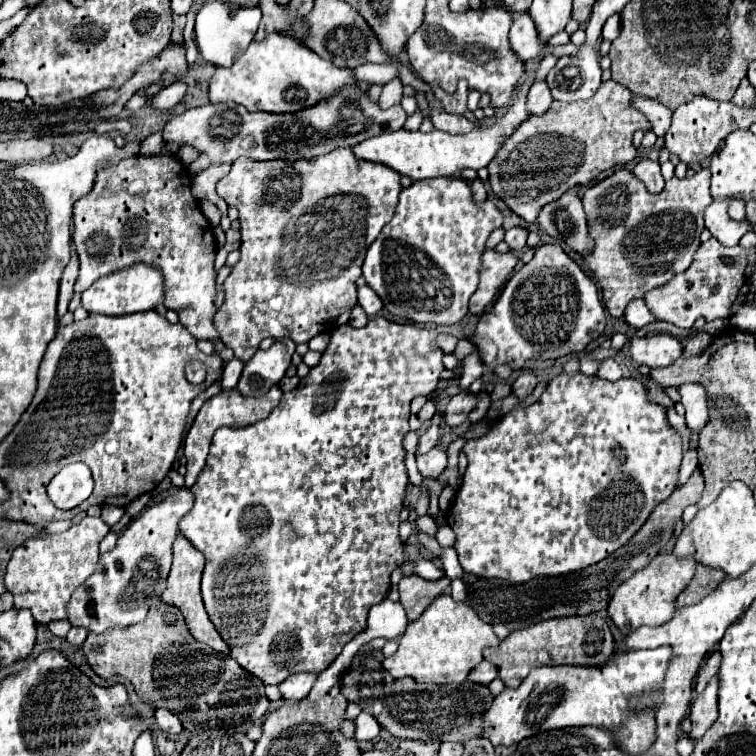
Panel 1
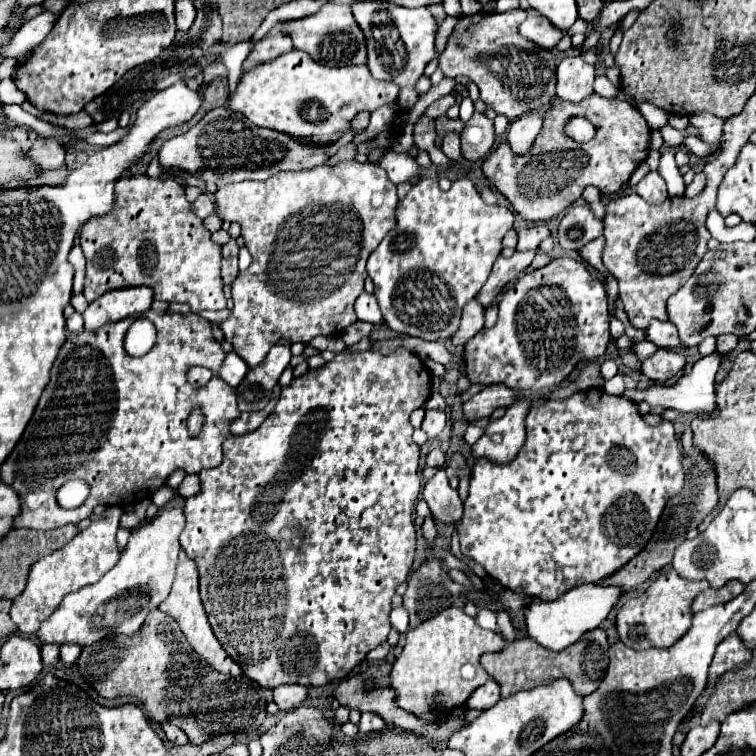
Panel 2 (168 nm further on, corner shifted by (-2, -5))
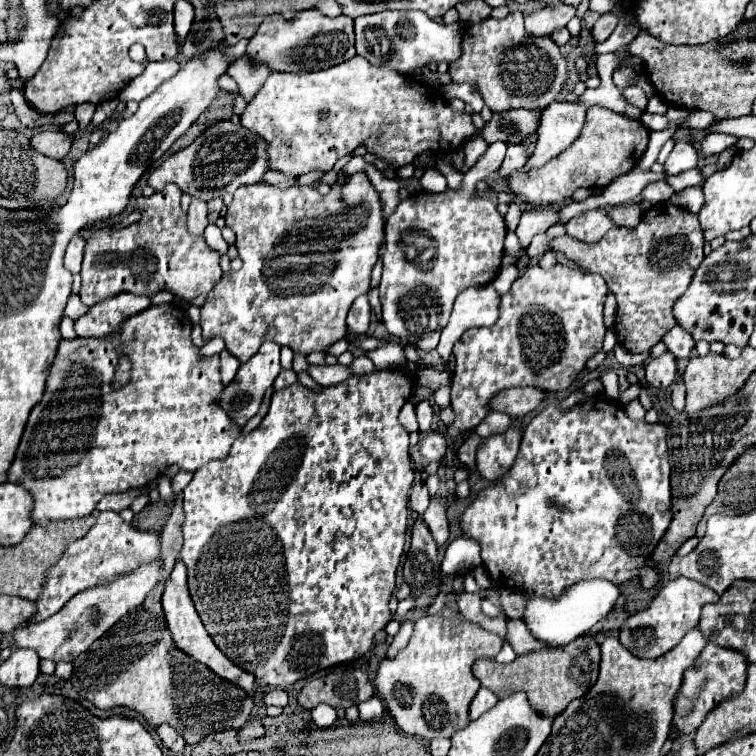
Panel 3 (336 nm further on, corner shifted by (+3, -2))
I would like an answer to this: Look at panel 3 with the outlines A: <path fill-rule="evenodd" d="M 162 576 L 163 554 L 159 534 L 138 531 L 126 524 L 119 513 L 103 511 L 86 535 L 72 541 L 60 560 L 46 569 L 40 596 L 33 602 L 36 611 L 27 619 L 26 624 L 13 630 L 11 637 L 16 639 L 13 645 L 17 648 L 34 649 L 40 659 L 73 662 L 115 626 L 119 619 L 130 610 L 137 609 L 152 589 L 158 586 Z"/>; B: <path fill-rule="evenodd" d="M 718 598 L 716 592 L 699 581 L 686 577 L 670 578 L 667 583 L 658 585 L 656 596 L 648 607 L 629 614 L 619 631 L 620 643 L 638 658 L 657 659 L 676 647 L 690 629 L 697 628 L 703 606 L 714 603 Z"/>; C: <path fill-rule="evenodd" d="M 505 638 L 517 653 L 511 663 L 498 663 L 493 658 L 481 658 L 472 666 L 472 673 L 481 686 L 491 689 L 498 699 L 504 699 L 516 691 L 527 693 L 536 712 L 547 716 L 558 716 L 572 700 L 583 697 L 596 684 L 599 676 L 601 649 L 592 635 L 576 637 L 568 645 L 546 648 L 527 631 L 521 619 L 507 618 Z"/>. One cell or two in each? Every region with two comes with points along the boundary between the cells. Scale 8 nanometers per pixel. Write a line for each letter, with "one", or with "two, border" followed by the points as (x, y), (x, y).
A: two, border (160, 554), (104, 583), (85, 588), (47, 618), (39, 622), (26, 623)
B: one
C: two, border (545, 648), (542, 647), (517, 655)

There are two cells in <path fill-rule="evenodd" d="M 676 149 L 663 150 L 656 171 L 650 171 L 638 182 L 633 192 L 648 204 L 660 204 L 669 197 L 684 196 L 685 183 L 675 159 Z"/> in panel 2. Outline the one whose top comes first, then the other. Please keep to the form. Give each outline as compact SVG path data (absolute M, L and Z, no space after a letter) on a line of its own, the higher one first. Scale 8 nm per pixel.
M672 147L663 150L656 168L656 172L666 182L670 197L684 196L686 188L683 177L679 172L680 168L676 164L675 153L676 149L672 149Z
M650 171L647 176L644 176L633 192L641 196L648 204L660 204L670 197L665 180L656 171Z

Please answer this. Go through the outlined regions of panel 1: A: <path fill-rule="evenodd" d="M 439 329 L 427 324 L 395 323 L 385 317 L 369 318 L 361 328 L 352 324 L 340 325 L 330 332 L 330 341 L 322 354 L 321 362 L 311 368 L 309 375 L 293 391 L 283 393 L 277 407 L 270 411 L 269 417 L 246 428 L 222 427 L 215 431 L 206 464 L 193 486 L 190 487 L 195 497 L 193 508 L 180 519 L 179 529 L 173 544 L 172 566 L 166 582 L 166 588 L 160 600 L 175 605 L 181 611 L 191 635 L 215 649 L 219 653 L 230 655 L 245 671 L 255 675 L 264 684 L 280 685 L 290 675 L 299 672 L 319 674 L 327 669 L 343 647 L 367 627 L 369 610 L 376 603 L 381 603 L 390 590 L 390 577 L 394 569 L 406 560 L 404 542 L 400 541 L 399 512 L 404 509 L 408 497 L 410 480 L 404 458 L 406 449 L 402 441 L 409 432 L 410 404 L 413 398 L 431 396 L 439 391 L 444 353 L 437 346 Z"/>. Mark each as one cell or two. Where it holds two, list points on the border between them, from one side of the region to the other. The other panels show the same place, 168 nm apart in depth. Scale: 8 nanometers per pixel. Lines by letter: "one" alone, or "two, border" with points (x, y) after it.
A: two, border (180, 531), (205, 559), (200, 580), (201, 600), (208, 619), (227, 645), (228, 654)

